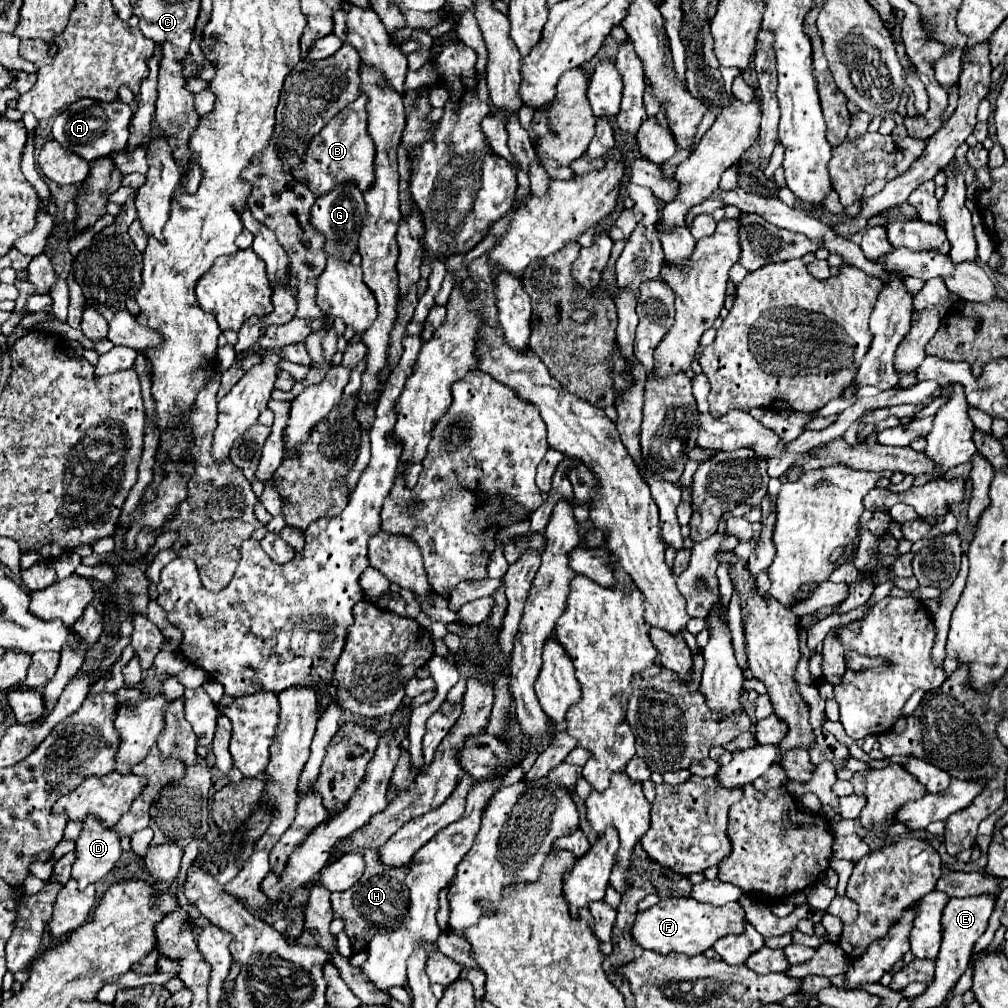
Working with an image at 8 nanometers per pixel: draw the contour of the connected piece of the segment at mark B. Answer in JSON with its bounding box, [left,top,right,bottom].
[290,93,374,197]

